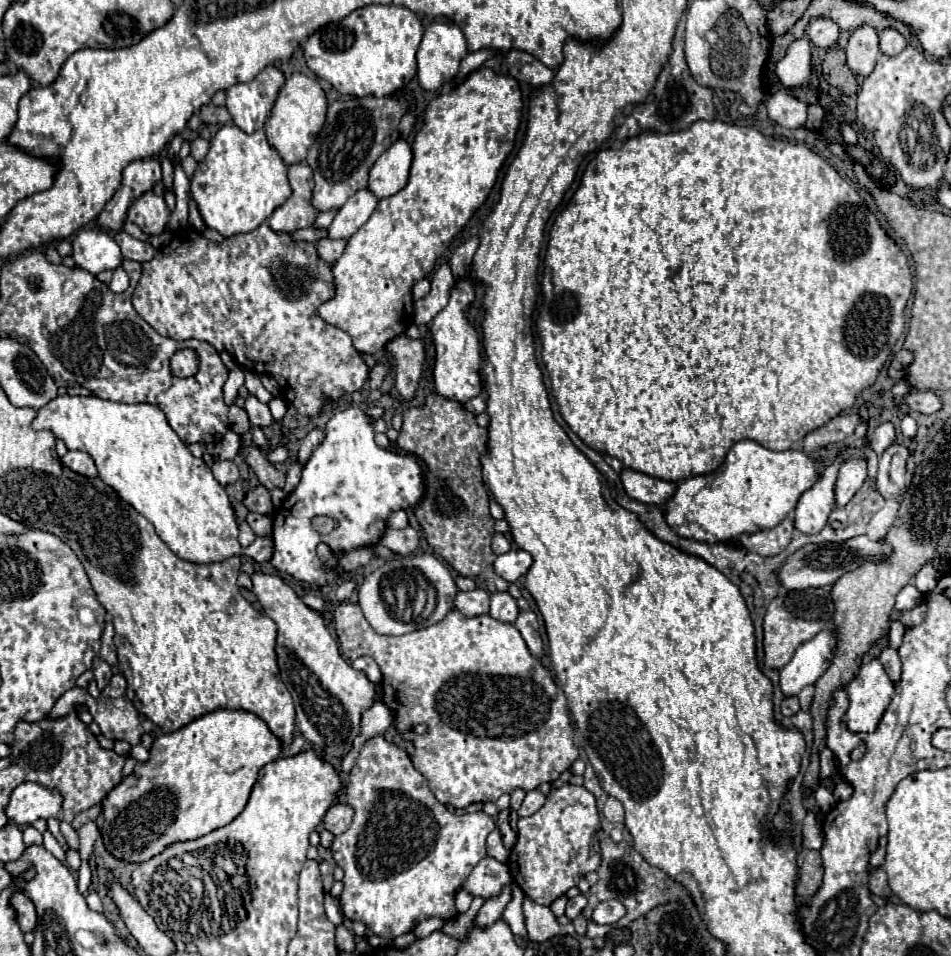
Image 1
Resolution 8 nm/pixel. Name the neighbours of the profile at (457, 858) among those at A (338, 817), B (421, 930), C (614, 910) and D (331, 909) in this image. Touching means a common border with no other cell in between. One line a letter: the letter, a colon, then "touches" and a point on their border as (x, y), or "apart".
A: touches (352, 817)
B: touches (427, 918)
C: apart
D: touches (340, 908)

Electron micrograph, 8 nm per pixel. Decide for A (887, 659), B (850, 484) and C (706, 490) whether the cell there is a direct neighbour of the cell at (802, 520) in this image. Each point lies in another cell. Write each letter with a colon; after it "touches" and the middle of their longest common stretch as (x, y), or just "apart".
A: apart
B: touches (834, 485)
C: touches (803, 493)

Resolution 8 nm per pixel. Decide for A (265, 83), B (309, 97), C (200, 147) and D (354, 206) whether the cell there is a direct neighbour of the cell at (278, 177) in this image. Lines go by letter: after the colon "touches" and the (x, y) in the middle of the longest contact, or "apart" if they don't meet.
A: touches (243, 129)
B: touches (274, 149)
C: touches (206, 153)
D: apart

